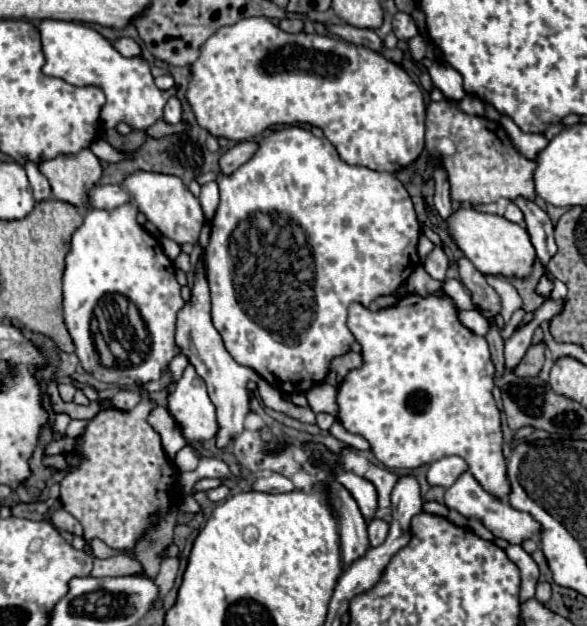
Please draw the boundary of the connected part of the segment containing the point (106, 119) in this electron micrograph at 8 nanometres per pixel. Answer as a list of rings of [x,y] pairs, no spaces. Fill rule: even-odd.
[[[43,20],[39,32],[45,52],[45,76],[63,78],[73,86],[97,86],[105,92],[105,104],[101,106],[99,114],[101,126],[105,130],[115,128],[119,122],[125,122],[133,130],[145,130],[163,116],[163,106],[175,92],[175,88],[171,88],[169,92],[161,92],[153,82],[145,58],[121,56],[107,38],[103,38],[93,28],[77,22]]]

